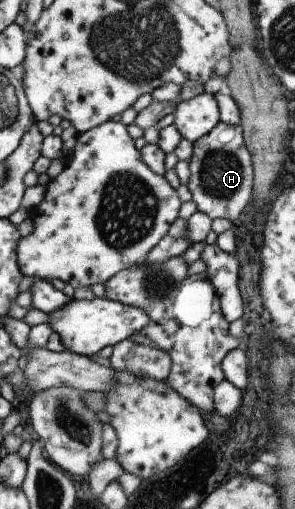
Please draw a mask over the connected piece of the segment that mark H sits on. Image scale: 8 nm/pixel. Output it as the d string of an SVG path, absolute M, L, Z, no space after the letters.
M221 122L215 124L208 134L192 144L187 164L189 178L185 186L197 212L203 212L210 221L215 218L236 220L250 201L253 183L250 155L244 146L240 126Z

